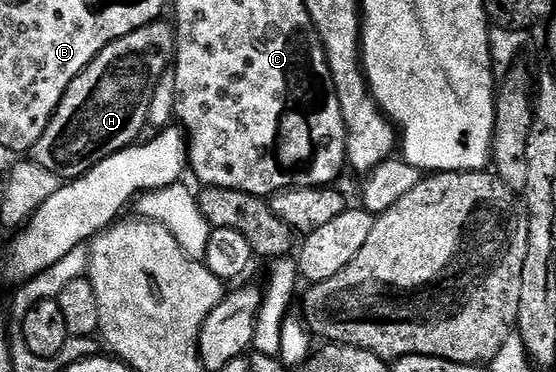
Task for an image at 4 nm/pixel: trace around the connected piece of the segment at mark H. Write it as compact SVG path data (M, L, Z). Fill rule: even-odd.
M164 22L147 23L142 29L134 29L134 33L126 33L126 37L118 37L118 41L106 45L106 49L102 49L102 53L98 53L98 57L70 81L58 109L50 117L50 125L46 125L46 133L42 133L32 146L30 155L38 165L56 174L61 181L71 181L106 161L106 157L133 146L141 138L140 130L148 127L154 89L176 58L176 28L171 22Z

